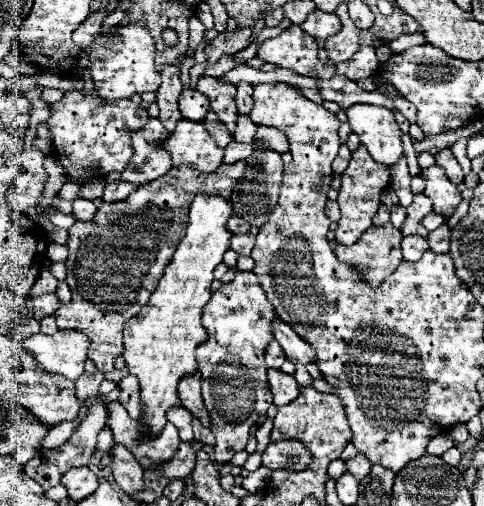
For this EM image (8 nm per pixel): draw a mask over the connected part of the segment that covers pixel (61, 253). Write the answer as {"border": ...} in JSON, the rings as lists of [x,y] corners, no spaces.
{"border":[[[50,243],[48,249],[46,249],[46,255],[50,257],[52,263],[64,263],[66,257],[68,257],[68,249],[66,245],[56,245],[56,243]]]}

